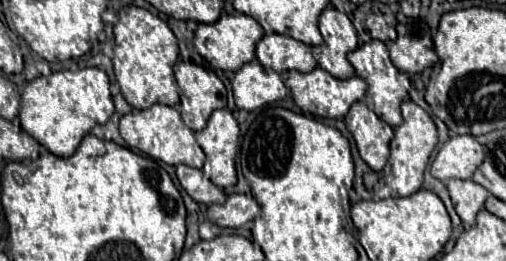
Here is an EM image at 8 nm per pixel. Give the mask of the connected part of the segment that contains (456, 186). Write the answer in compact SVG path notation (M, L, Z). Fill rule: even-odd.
M456 178L448 182L448 192L452 198L454 210L458 212L458 216L466 226L472 226L476 222L476 214L484 206L490 194L484 186L476 184L474 180L456 180Z

